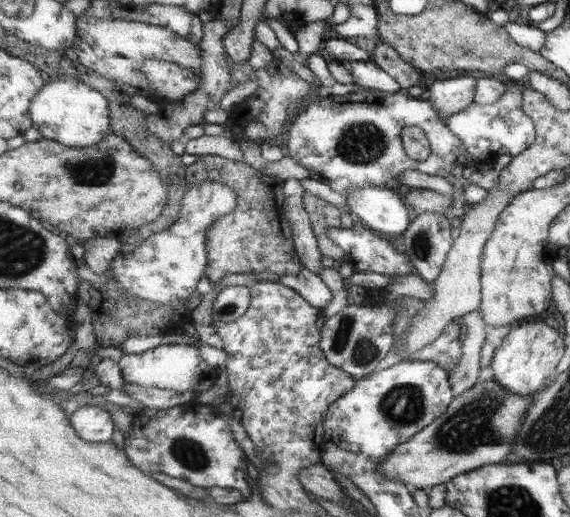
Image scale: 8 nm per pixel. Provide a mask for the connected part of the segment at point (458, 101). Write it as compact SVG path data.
M454 76L446 80L436 80L428 90L429 101L438 109L440 116L449 116L462 112L475 101L478 78Z

